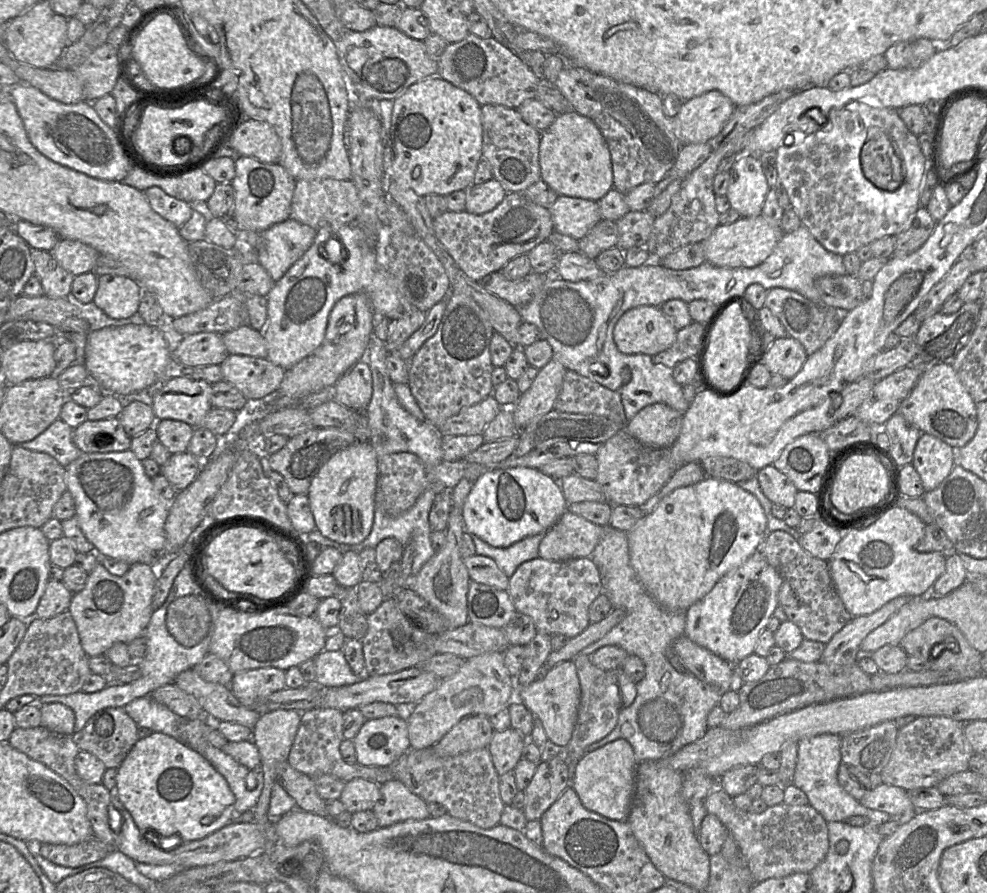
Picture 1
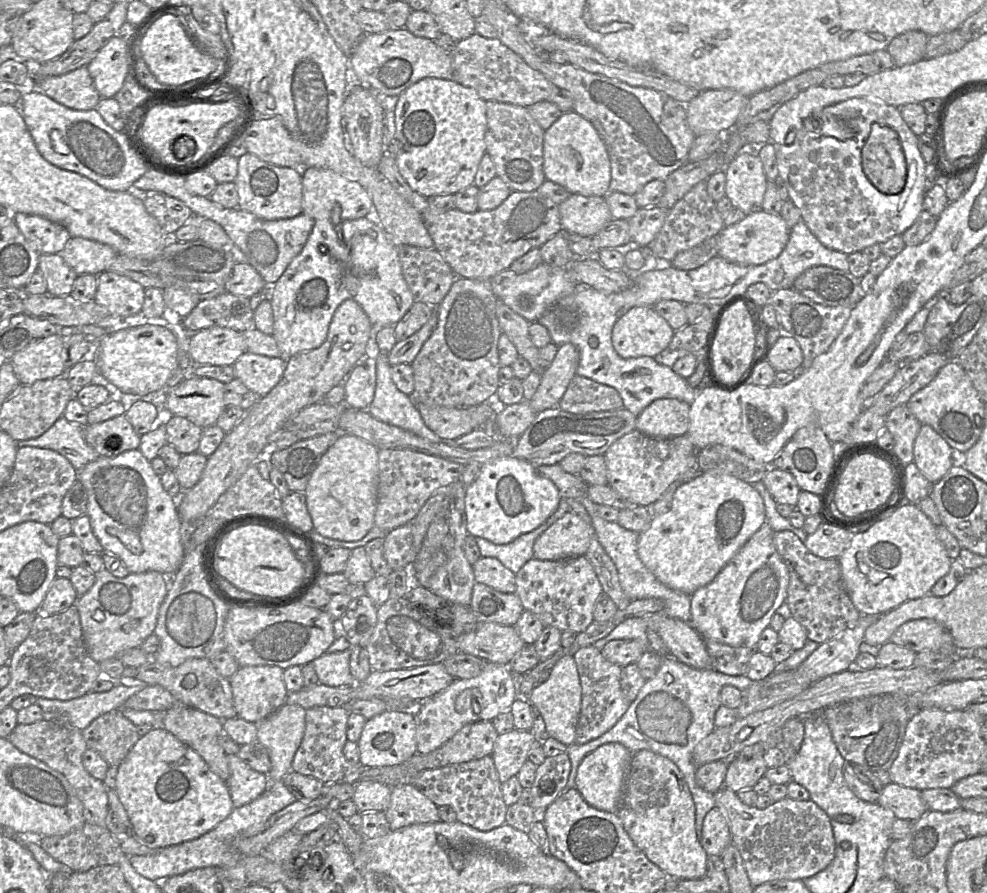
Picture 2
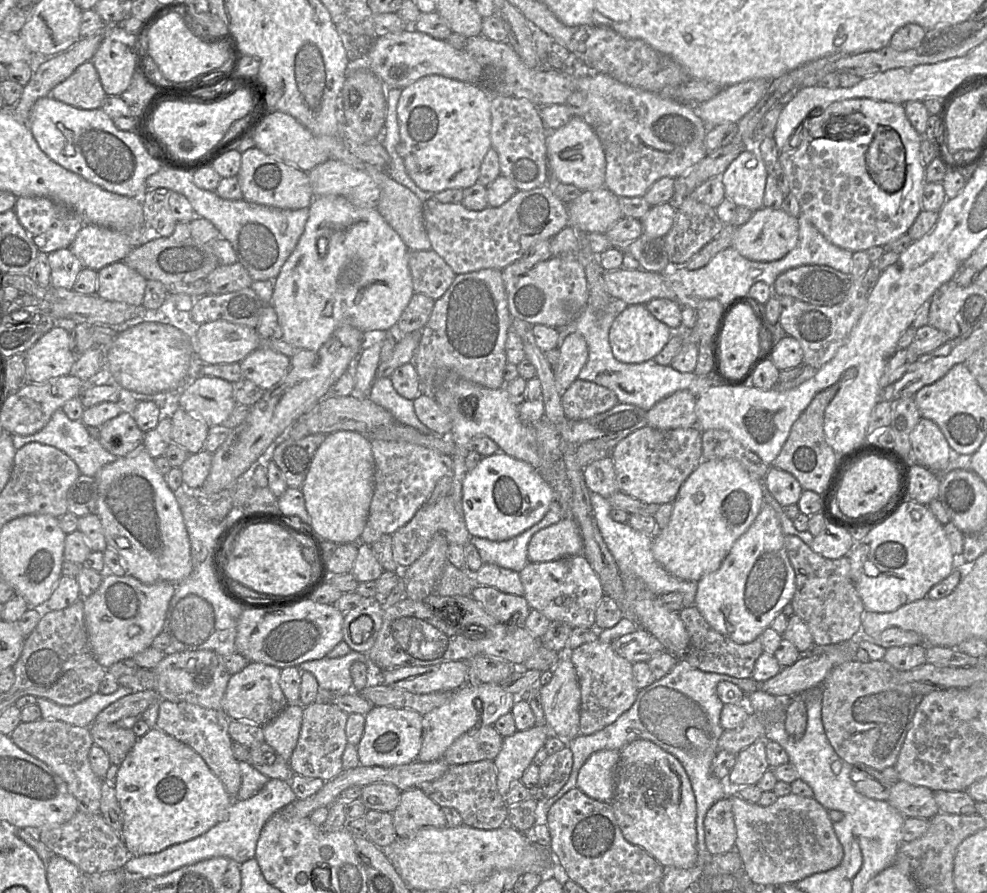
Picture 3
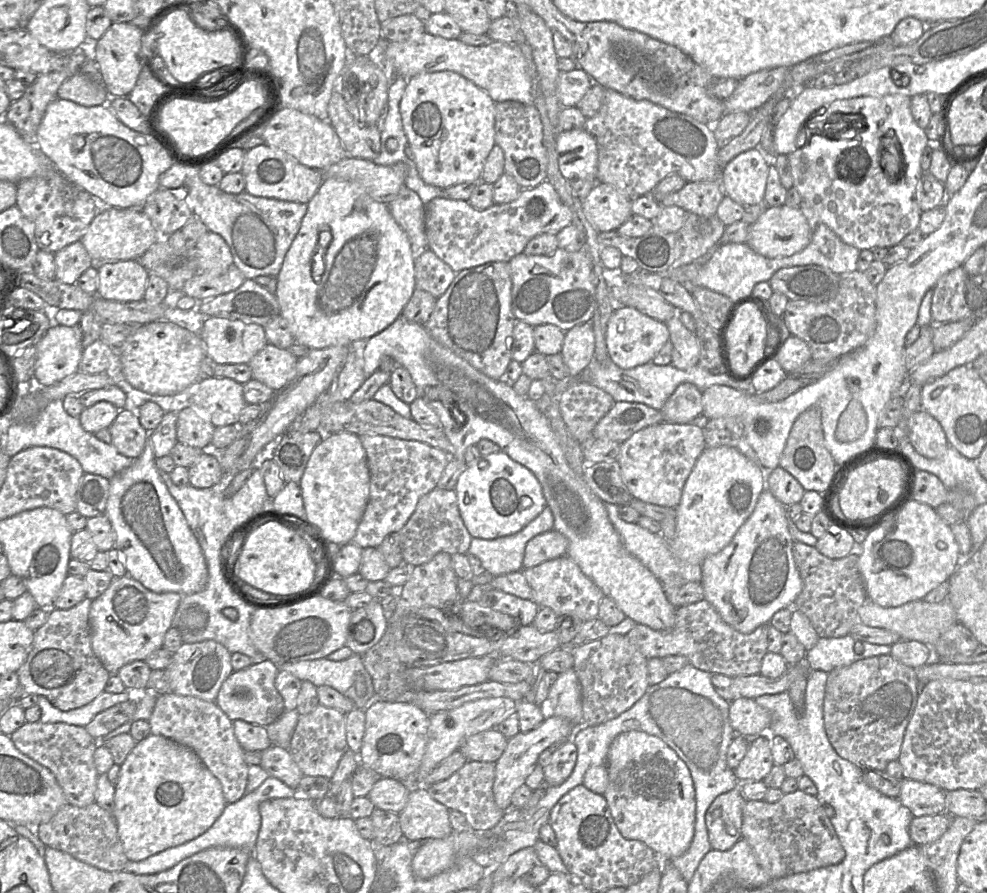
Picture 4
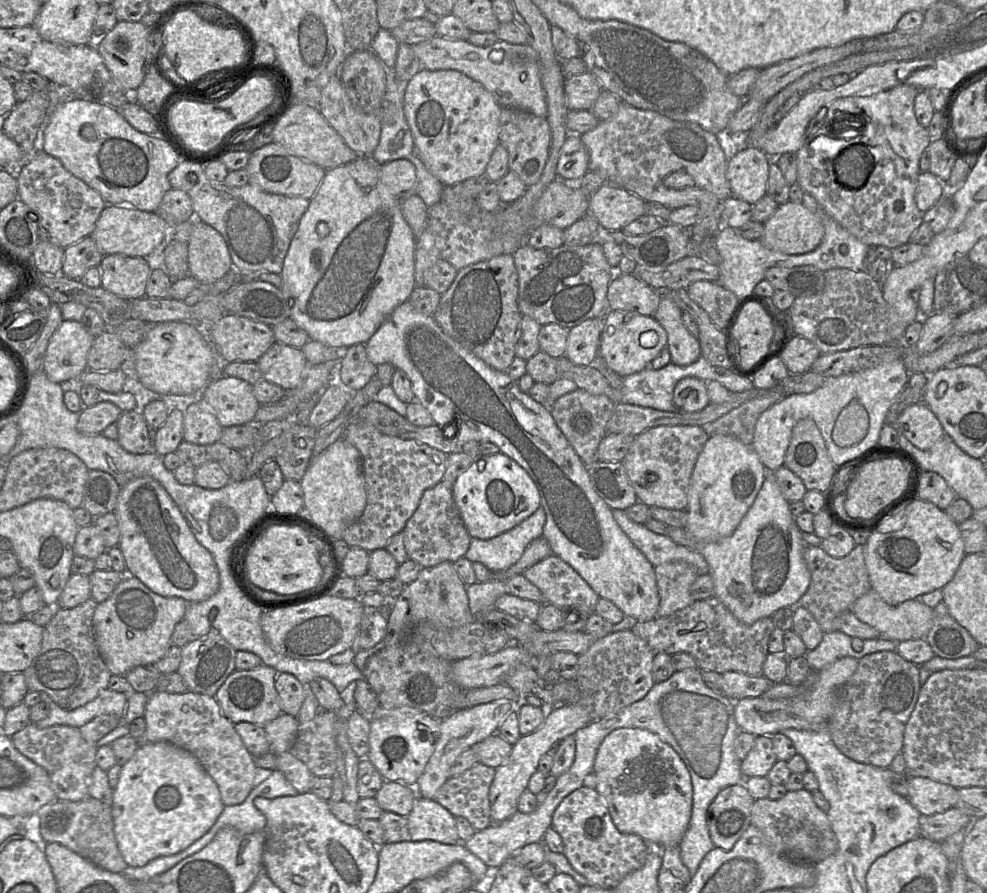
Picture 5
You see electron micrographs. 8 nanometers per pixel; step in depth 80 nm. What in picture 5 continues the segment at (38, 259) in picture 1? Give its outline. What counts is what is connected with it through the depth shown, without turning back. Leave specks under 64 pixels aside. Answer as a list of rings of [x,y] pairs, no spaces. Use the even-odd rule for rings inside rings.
[[[87,236],[64,249],[62,273],[80,279],[90,267],[99,266],[103,257],[93,238]]]

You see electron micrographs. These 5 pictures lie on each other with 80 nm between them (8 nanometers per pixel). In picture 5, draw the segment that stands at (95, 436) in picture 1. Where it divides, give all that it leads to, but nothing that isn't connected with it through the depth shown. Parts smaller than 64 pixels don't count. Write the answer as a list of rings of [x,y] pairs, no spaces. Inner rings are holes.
[[[135,410],[122,412],[117,419],[119,444],[133,454],[153,451],[153,441],[148,433],[148,425],[143,414]]]

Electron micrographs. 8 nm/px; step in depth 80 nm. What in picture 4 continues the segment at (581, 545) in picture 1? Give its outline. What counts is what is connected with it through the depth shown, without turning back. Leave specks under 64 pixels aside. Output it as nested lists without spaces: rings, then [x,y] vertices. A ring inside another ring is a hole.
[[[551,529],[538,534],[529,540],[526,545],[523,569],[564,556],[567,553],[567,549],[568,539],[560,532]]]

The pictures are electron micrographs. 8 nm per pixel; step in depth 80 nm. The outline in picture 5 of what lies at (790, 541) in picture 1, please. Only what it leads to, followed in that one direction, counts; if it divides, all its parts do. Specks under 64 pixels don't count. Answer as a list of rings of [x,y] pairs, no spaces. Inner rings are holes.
[[[856,545],[847,556],[842,558],[830,556],[821,547],[805,547],[803,559],[810,571],[811,582],[798,604],[814,616],[824,634],[838,631],[839,616],[846,611],[851,611],[855,601],[871,590],[864,555],[864,545]]]

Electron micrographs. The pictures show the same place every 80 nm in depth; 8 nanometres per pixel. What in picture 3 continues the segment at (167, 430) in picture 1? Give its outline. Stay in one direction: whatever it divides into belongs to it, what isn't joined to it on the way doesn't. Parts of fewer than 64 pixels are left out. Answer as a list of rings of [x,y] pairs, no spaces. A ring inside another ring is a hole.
[[[179,408],[172,416],[172,442],[190,455],[204,450],[209,427],[197,416]]]

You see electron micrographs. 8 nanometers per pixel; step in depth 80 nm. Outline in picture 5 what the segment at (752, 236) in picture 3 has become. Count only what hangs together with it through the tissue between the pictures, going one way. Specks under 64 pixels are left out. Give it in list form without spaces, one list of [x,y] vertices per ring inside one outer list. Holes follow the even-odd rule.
[[[787,201],[764,222],[759,240],[770,250],[795,255],[814,250],[823,236],[824,227],[816,213],[800,202]]]

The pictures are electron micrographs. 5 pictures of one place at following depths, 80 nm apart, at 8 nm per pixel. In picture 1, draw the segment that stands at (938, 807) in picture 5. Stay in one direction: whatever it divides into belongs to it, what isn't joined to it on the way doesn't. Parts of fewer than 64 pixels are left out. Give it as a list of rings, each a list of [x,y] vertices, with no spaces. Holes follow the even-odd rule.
[[[884,783],[868,791],[859,802],[867,808],[886,812],[901,823],[917,813],[905,789]]]

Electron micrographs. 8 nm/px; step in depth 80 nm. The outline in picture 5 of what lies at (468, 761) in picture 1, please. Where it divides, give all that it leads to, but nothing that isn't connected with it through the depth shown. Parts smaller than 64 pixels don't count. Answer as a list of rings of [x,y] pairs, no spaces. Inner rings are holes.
[[[482,763],[449,778],[437,791],[434,800],[454,817],[464,817],[480,831],[492,824],[489,790],[495,768]]]

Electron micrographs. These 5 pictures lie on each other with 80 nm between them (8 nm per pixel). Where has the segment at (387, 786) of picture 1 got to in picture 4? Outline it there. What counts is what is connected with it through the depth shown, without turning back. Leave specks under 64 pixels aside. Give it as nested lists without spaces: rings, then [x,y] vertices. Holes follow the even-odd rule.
[[[425,786],[410,789],[407,803],[398,816],[406,841],[443,839],[453,833],[449,809],[434,800]]]

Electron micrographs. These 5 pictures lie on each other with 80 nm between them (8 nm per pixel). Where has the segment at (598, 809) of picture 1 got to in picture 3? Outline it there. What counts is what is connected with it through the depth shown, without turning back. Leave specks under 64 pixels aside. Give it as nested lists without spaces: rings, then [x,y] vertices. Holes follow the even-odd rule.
[[[601,750],[593,753],[578,773],[577,787],[590,798],[611,803],[619,759],[618,750]]]

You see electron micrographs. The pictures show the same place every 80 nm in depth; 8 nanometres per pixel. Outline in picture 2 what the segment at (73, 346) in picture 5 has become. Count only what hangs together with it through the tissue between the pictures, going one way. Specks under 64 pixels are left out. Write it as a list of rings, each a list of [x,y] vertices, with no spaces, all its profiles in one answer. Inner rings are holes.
[[[54,334],[37,339],[10,359],[21,385],[64,376],[67,372],[65,338]]]

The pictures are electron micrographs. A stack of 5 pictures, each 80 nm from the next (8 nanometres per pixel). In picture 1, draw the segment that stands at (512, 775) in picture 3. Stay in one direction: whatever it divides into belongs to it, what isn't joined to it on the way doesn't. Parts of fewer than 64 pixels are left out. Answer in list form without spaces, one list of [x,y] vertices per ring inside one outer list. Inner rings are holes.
[[[513,728],[494,732],[487,749],[499,776],[514,770],[522,759],[522,750],[527,740]]]

